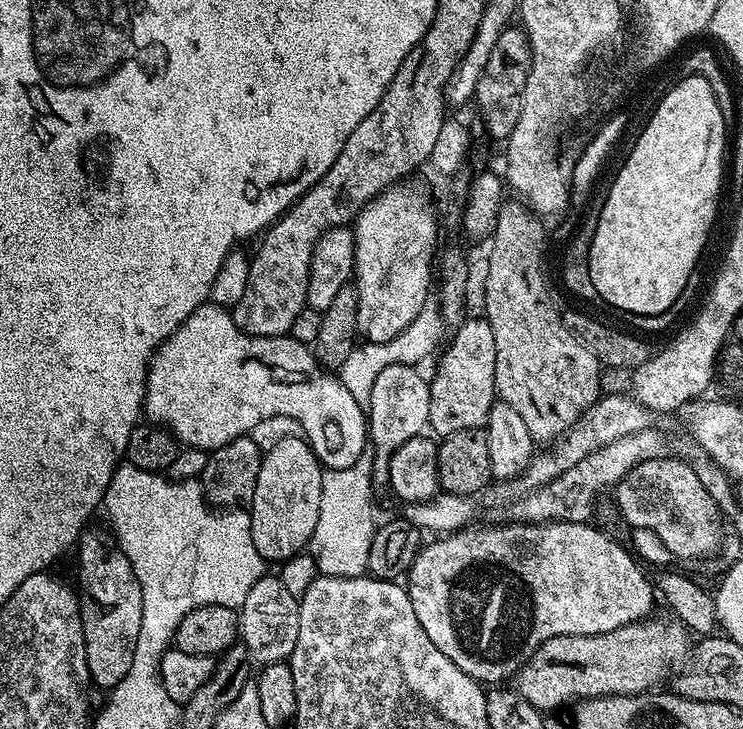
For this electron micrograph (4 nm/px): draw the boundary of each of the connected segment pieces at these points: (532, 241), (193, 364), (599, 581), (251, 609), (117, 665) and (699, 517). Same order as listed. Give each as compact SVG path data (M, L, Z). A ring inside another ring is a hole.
M505 199L498 214L496 230L490 237L492 249L488 252L488 273L484 276L483 315L494 330L494 382L497 397L518 410L522 422L526 422L526 430L530 430L537 445L548 446L567 434L588 407L600 399L602 365L585 341L569 328L565 317L560 317L560 312L552 301L552 292L544 277L545 221L527 204L516 200Z
M205 302L199 304L190 314L190 318L169 338L167 342L161 344L152 354L152 363L148 366L148 385L144 391L144 411L143 415L151 423L159 424L161 428L167 428L181 445L189 448L202 448L205 450L215 450L226 446L226 442L234 442L234 438L249 435L259 426L263 420L272 420L275 416L285 416L288 420L297 420L300 423L299 431L306 437L309 446L313 448L314 454L320 460L323 467L328 470L351 470L361 463L364 447L369 447L369 430L365 409L358 401L357 393L340 381L339 375L321 368L320 361L316 359L315 351L309 345L298 342L291 334L287 336L251 336L248 332L243 332L236 325L236 319L232 317L231 311L227 307Z
M499 523L473 532L444 534L433 539L433 544L425 543L406 573L408 597L430 642L481 685L500 686L511 681L538 646L550 638L606 634L606 630L645 619L653 611L654 584L637 557L606 533L591 528L591 523Z
M265 574L246 594L246 602L239 605L240 640L248 648L253 661L257 665L278 664L287 661L294 650L294 642L298 642L298 614L300 613L300 601L297 593L292 593L276 576Z
M96 528L85 531L78 541L80 548L80 617L84 627L84 645L86 646L86 666L91 683L103 690L116 687L130 670L134 662L134 646L138 642L138 630L142 630L142 586L134 574L134 566L126 558L126 554L116 543L111 531Z
M665 454L634 466L634 470L630 470L630 474L626 474L614 489L616 504L626 523L632 524L633 529L654 530L654 534L658 534L672 551L673 557L700 560L720 544L722 512L692 467L685 460L671 460L670 456Z

